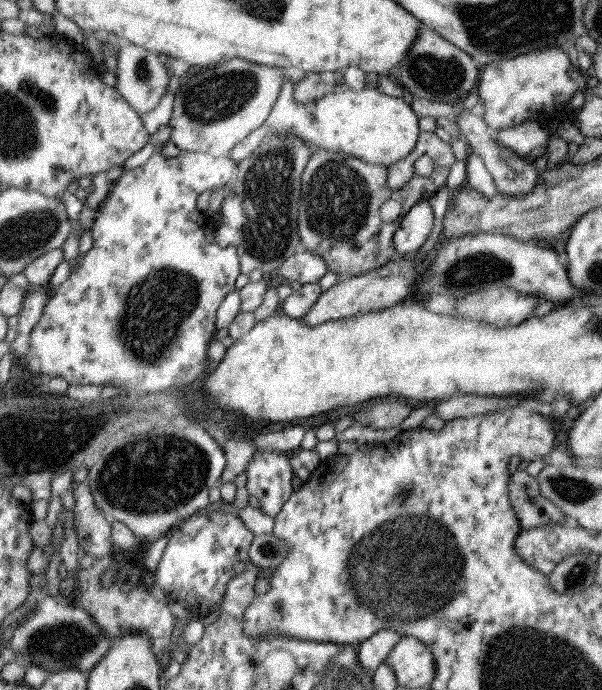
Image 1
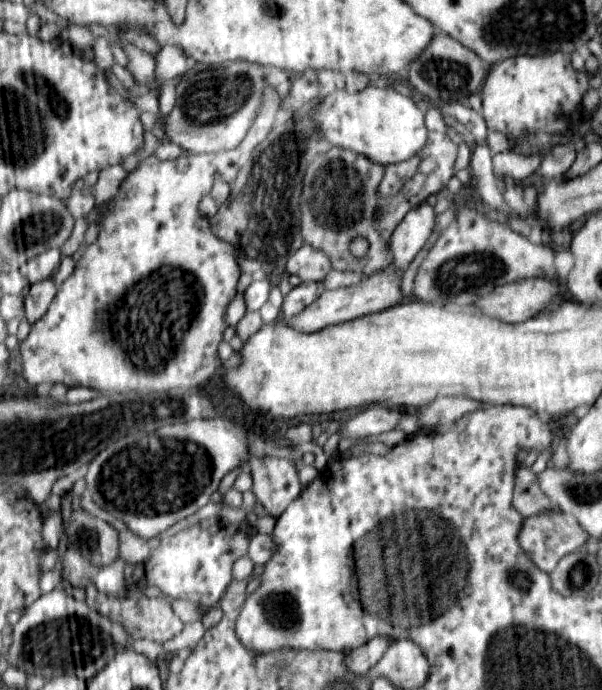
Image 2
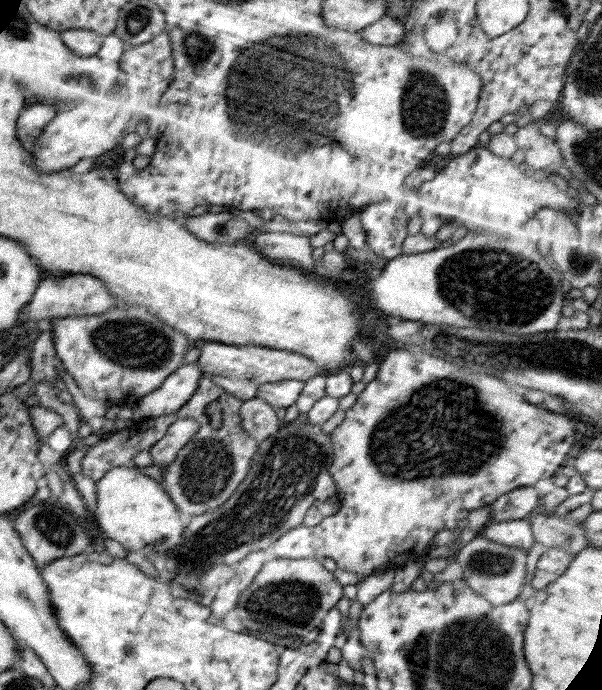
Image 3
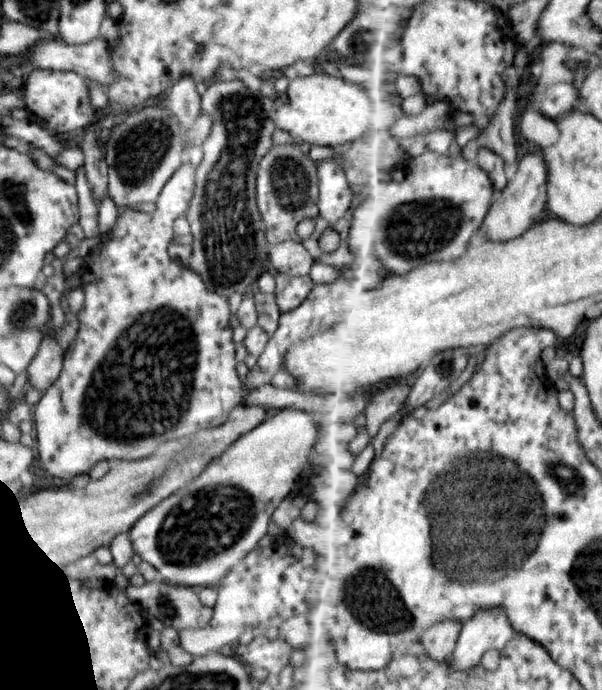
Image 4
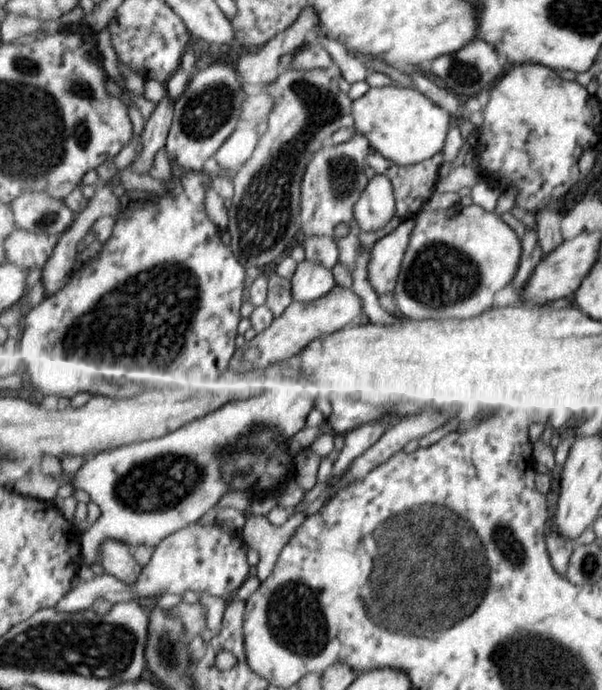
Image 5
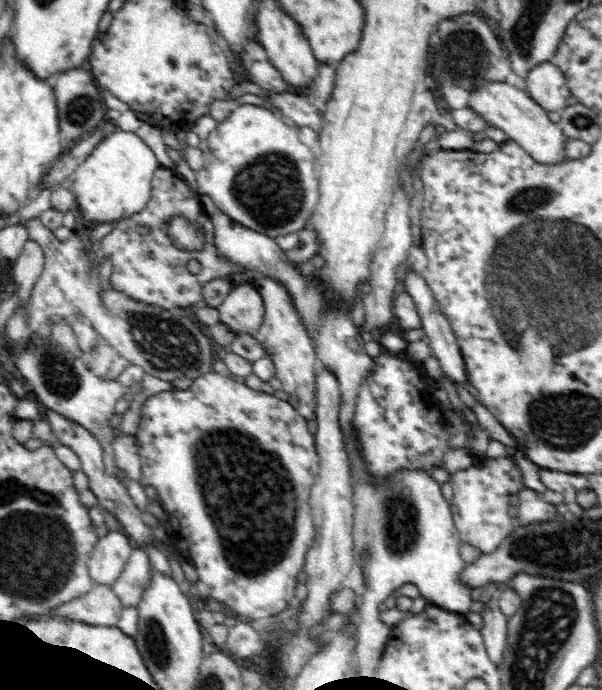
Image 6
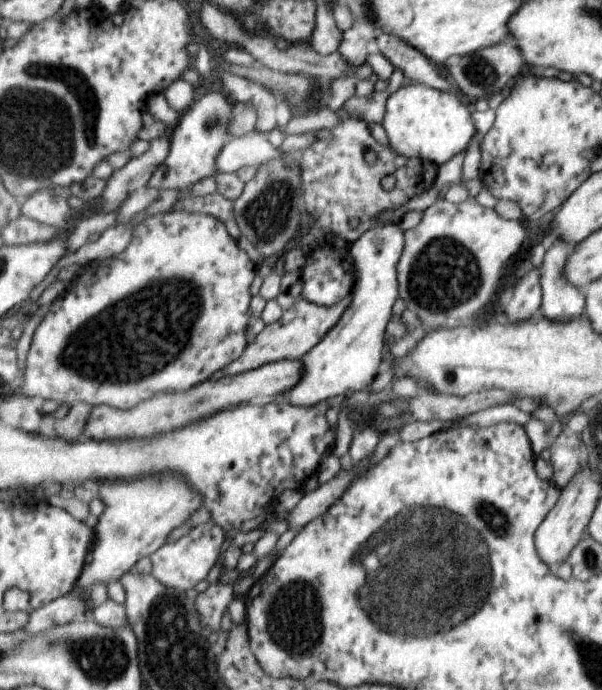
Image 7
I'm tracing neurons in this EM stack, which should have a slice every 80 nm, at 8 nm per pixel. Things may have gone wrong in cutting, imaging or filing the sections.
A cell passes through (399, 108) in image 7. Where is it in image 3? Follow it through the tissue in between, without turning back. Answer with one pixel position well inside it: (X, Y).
(133, 509)

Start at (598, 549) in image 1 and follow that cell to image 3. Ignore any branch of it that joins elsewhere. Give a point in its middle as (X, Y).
(146, 68)

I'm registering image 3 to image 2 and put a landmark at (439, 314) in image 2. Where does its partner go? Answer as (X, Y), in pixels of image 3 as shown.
(168, 317)

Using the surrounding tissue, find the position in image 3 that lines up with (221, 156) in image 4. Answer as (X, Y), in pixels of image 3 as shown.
(232, 542)

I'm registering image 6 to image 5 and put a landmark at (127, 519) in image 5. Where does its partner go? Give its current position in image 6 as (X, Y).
(426, 561)

